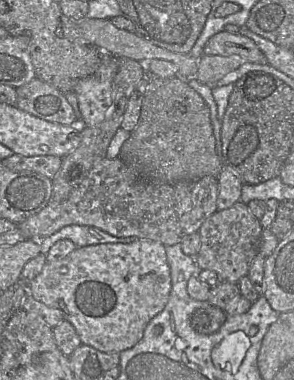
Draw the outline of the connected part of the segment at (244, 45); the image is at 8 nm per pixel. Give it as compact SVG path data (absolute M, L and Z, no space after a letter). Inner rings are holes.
M221 31L213 35L204 46L204 54L221 56L240 56L245 61L267 64L265 54L253 40L240 35Z

